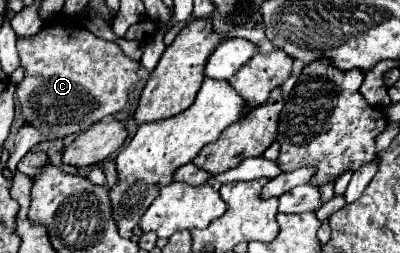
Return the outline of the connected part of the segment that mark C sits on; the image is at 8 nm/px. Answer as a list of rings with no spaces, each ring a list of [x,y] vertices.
[[[78,20],[76,24],[46,24],[42,32],[38,32],[34,38],[20,38],[18,40],[18,54],[20,54],[20,64],[26,70],[24,80],[16,86],[16,100],[22,108],[22,114],[26,122],[44,134],[48,134],[52,140],[64,138],[80,128],[90,128],[92,124],[100,122],[102,118],[120,112],[126,102],[128,102],[128,90],[134,82],[140,80],[140,62],[128,58],[118,44],[102,40],[94,36],[92,32],[84,30]]]

